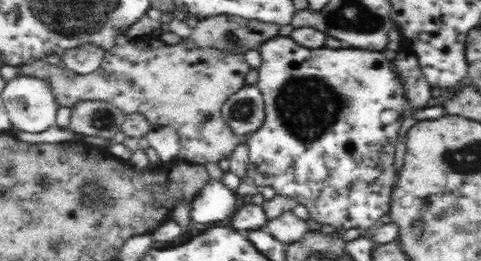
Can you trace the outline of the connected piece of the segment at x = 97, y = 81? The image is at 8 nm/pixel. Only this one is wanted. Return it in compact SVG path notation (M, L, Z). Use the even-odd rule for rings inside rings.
M146 37L126 42L105 52L99 66L84 76L60 69L44 60L17 66L16 75L41 79L47 84L58 106L72 107L78 100L102 100L115 104L126 113L144 114L155 127L172 125L180 132L179 158L190 164L203 165L227 158L239 143L238 136L224 123L219 109L229 95L245 85L245 75L250 69L244 55L228 55L210 48L200 49L193 45L190 38L177 44L165 44L159 38Z

